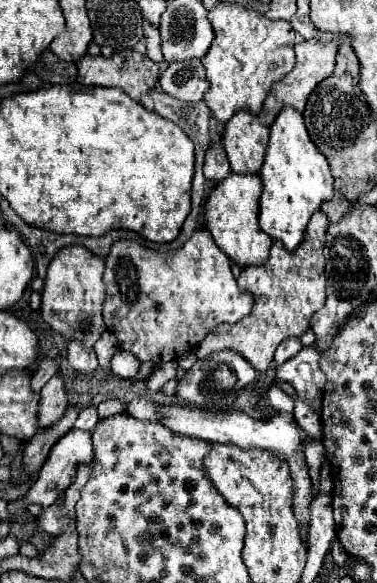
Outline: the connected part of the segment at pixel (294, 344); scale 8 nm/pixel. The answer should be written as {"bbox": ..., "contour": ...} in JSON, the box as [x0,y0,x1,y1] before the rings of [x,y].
{"bbox":[274,337,302,367],"contour":[[[296,337],[282,341],[280,347],[276,349],[276,355],[274,355],[274,363],[276,363],[276,367],[280,367],[284,361],[292,359],[300,349],[302,349],[302,345],[300,345],[300,341],[298,341]]]}

